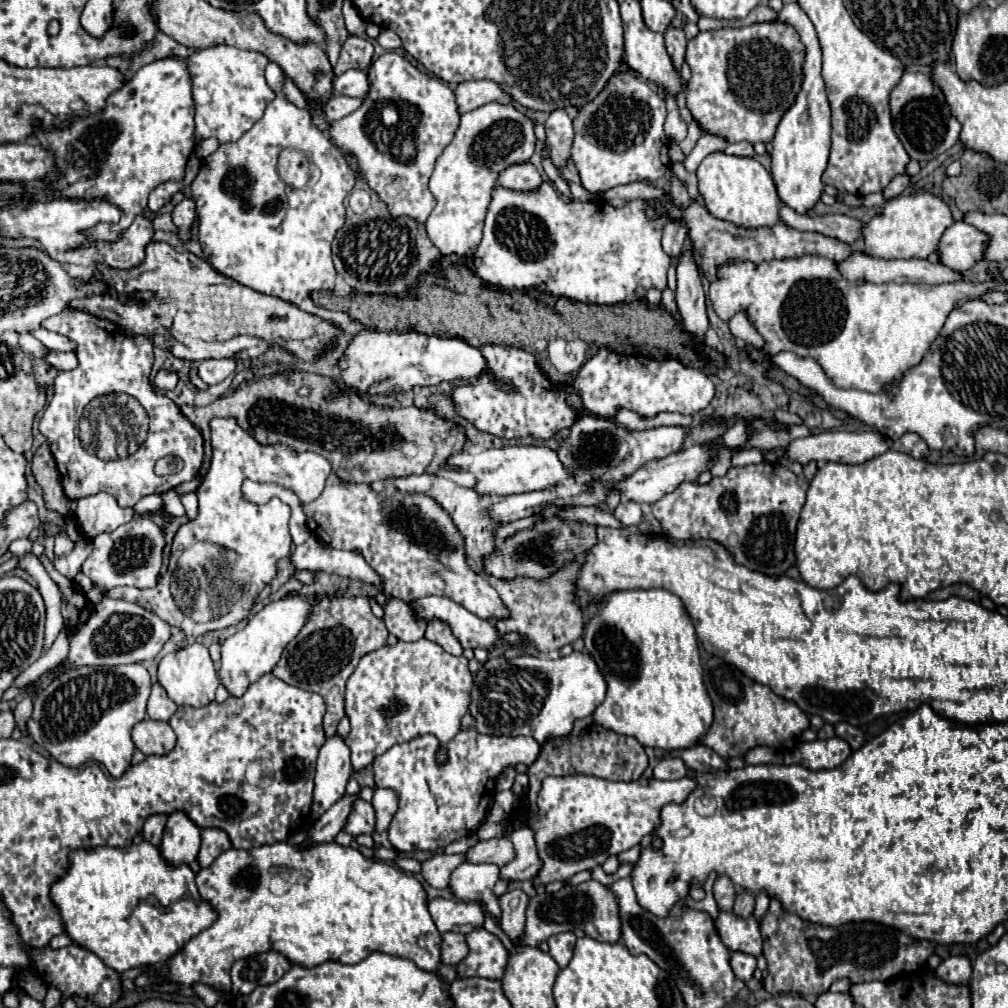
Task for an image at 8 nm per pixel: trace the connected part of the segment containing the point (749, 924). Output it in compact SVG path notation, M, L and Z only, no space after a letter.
M720 910L718 918L714 920L718 936L722 938L724 946L732 952L740 950L744 954L760 956L762 954L762 938L760 938L760 928L754 916L750 918L740 918L732 910Z

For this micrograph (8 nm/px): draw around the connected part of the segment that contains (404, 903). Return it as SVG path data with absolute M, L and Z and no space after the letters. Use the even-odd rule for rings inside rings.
M274 842L250 850L230 848L222 852L212 866L196 874L196 886L202 900L212 906L218 918L208 930L194 936L160 968L162 982L176 982L182 986L202 982L216 992L230 992L232 964L270 950L280 952L292 964L304 968L314 968L316 964L324 964L328 960L358 964L372 952L410 958L422 970L436 970L440 966L440 932L436 930L426 908L428 898L422 884L404 870L398 870L394 864L366 858L360 850L350 846L340 846L336 842ZM274 876L276 882L282 882L282 894L276 894L272 888Z

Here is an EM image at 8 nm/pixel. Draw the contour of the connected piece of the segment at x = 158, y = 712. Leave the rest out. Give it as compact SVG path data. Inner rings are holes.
M160 684L152 686L152 694L148 700L148 718L152 720L170 720L170 716L178 710L178 706L168 698L166 690Z

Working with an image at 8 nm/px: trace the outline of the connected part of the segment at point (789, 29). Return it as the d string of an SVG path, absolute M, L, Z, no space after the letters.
M786 22L700 32L686 48L686 62L692 70L688 110L704 132L722 136L728 142L768 144L774 140L782 116L802 90L804 58L804 44L794 26Z

